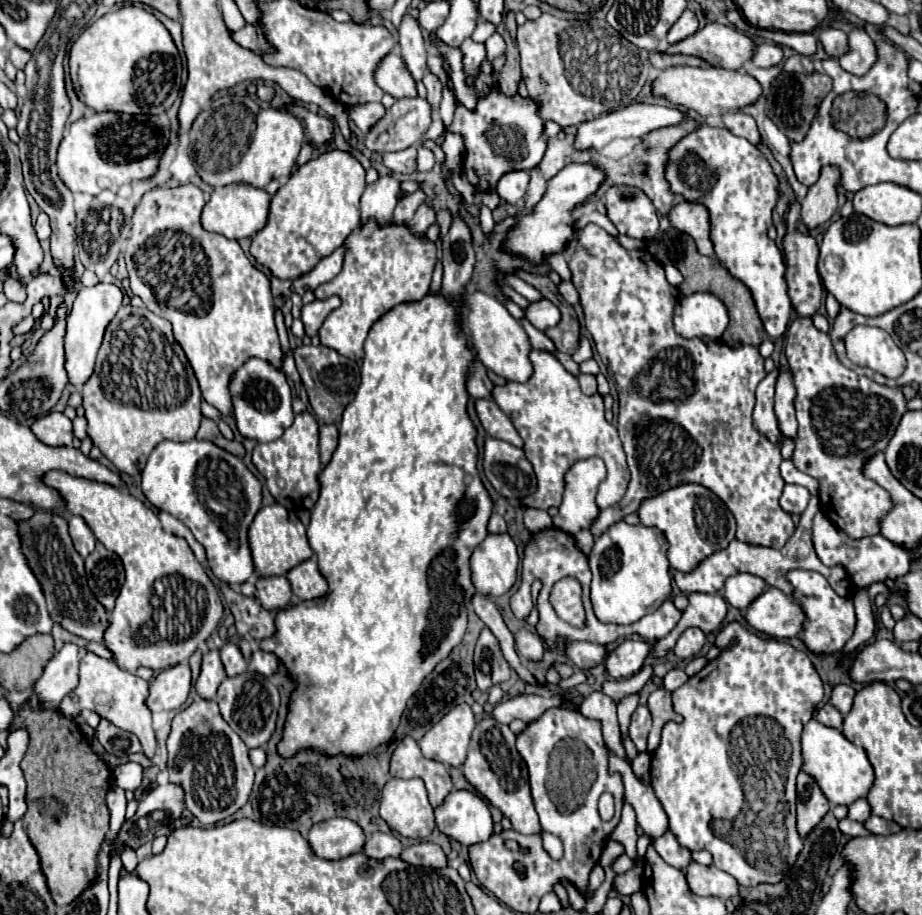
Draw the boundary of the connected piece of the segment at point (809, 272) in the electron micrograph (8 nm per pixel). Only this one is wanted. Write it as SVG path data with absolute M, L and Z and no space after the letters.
M794 203L790 207L790 213L788 213L788 221L786 221L788 231L786 231L786 237L784 237L784 253L788 257L786 281L788 281L788 295L790 295L792 307L798 311L800 317L812 317L818 311L820 301L822 301L822 293L824 293L822 283L820 283L820 275L818 275L818 269L816 269L818 245L816 245L816 239L810 233L796 229L798 219L800 219L800 205Z

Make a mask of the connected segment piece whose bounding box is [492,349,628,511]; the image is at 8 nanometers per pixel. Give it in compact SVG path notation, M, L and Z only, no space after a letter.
M532 349L528 359L534 367L534 373L528 381L508 381L506 385L494 385L492 389L492 399L510 417L516 431L520 433L526 457L532 463L538 479L536 493L520 499L520 505L544 511L558 507L566 487L564 475L576 461L590 457L600 457L608 467L608 477L598 487L596 505L600 509L616 505L616 501L624 497L624 489L628 489L628 463L624 457L624 447L620 445L616 425L608 423L604 417L602 395L584 395L580 391L578 379L568 373L564 365L548 351Z

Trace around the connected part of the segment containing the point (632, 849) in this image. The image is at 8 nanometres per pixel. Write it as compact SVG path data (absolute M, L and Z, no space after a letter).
M624 803L624 809L621 811L621 818L618 825L613 830L610 839L622 843L624 851L630 859L636 857L636 846L638 835L636 832L637 819L632 805Z

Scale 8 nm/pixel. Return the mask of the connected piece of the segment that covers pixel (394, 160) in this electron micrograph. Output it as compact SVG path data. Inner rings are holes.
M416 145L396 151L396 153L384 153L382 163L396 173L414 173L416 171Z

